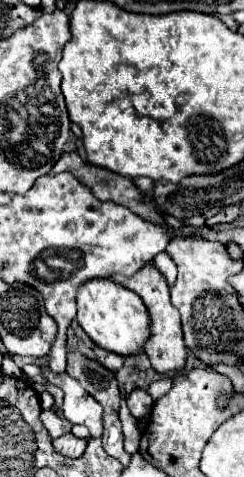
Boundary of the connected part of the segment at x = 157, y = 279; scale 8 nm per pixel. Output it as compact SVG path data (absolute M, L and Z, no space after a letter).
M150 263L144 269L140 269L138 275L132 277L114 277L116 283L120 283L122 287L138 293L144 301L144 305L148 307L150 313L150 327L152 327L152 335L150 335L150 345L146 345L146 355L154 367L156 373L160 375L174 375L184 371L186 365L186 357L188 357L188 349L182 341L182 329L180 329L180 313L178 309L174 309L172 301L170 301L170 285L166 281L166 277Z

